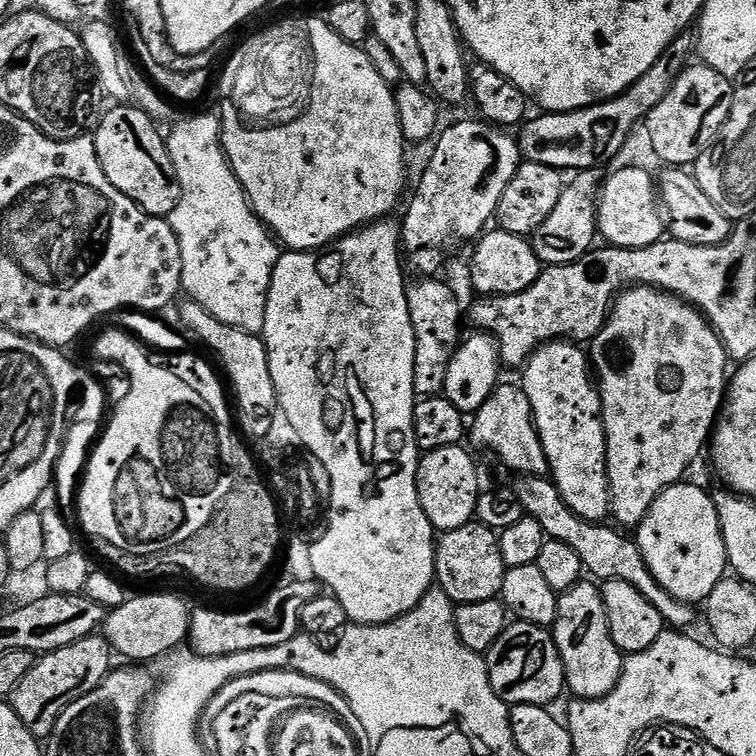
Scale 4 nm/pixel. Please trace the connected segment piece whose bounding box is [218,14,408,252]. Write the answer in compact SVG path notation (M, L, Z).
M308 14L308 28L310 28L312 44L316 50L318 66L310 72L310 76L306 76L306 112L298 120L272 124L272 126L264 126L262 122L238 122L230 104L218 104L220 137L224 143L224 152L228 155L228 161L238 182L244 187L244 193L248 195L248 201L252 203L252 211L264 223L265 228L271 231L273 237L285 249L293 252L313 252L315 248L333 244L339 236L345 236L347 232L355 232L357 228L362 228L374 220L392 214L396 203L400 200L400 195L404 192L404 183L408 180L408 168L404 165L406 141L402 134L402 126L398 122L398 106L393 85L386 83L382 74L378 74L378 70L374 70L374 62L370 62L363 47L338 38L338 34L334 34L334 30L330 30L327 19L320 17L319 20L318 15Z

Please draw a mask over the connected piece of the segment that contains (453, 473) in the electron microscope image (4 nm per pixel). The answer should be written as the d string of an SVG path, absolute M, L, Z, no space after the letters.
M467 447L443 448L421 455L416 485L418 486L418 502L422 502L422 510L437 533L458 530L458 526L473 523L477 515L476 507L482 493L480 476L476 473L476 464L467 452Z

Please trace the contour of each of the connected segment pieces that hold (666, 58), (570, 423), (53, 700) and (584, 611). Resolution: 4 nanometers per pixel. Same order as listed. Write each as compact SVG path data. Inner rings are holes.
M688 34L679 36L664 56L654 62L654 66L650 66L650 70L646 70L646 74L630 85L622 96L606 98L601 104L591 104L573 112L544 112L525 119L518 132L523 159L529 164L551 164L561 170L592 170L600 166L596 164L607 165L622 149L634 124L648 117L654 106L670 94L674 82L689 67L693 56L693 37Z
M567 339L552 340L542 344L522 369L524 381L522 387L526 398L530 398L532 421L536 424L536 433L540 436L542 450L548 459L550 479L555 484L562 502L578 514L578 518L593 522L609 519L612 499L608 489L608 459L606 458L606 438L604 437L604 420L600 416L600 393L590 371L590 360L579 343Z
M100 634L87 636L53 652L43 653L33 663L26 678L22 678L18 686L14 686L10 697L14 714L22 718L22 726L26 726L26 730L30 730L32 736L37 738L51 736L60 715L78 698L90 694L90 690L94 690L108 677L113 667L112 659L114 653L109 648L108 641Z
M584 578L579 584L570 586L570 590L559 593L558 614L550 629L564 667L567 691L573 692L571 695L578 700L593 700L610 694L622 674L624 665L625 653L621 652L610 634L606 602L600 590L599 583Z

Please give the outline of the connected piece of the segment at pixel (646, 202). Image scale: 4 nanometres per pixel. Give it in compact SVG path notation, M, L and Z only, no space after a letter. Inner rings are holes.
M617 168L609 173L599 189L596 206L596 226L603 243L614 248L645 248L665 239L666 217L658 203L653 173L647 168Z

